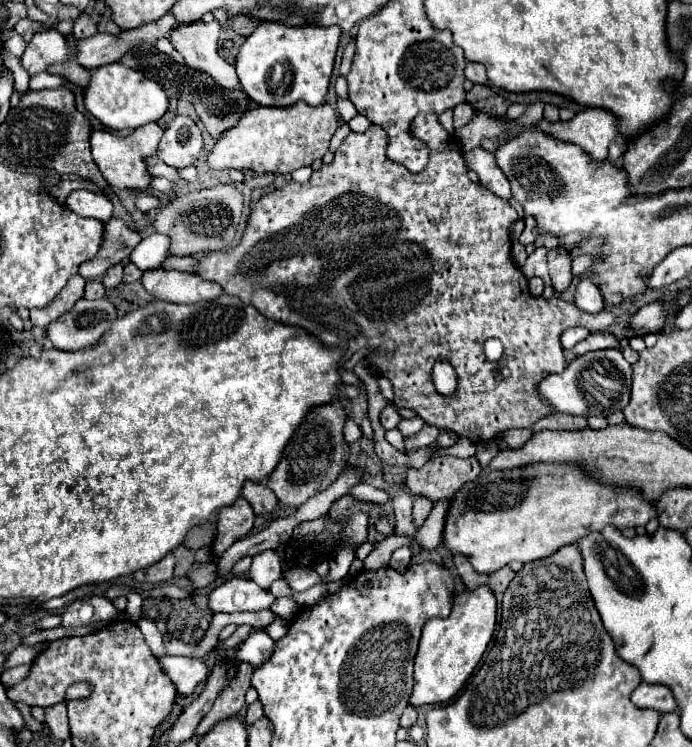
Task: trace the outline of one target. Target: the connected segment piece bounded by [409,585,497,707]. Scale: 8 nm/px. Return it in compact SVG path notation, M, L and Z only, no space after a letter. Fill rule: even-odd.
M489 587L461 591L453 597L451 613L445 619L431 619L423 625L419 651L415 657L415 687L409 703L413 707L427 703L445 703L457 695L467 677L481 661L497 623L497 601Z

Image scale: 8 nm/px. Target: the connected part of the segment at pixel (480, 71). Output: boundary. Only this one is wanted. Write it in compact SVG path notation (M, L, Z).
M467 63L465 67L465 79L469 79L471 83L487 83L487 75L485 75L485 67L483 63Z

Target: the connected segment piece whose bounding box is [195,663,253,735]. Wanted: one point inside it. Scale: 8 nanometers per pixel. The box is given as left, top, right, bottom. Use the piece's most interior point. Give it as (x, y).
(232, 698)

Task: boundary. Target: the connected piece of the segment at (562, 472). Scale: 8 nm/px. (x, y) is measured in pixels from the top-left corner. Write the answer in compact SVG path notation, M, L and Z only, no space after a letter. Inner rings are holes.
M527 465L507 471L485 471L477 481L465 483L453 497L445 515L443 529L443 547L453 555L461 553L469 559L469 563L479 573L493 573L511 561L529 563L535 559L543 559L553 555L559 547L575 543L579 537L585 537L591 531L601 531L605 525L613 525L617 529L647 525L647 521L655 515L655 509L649 501L645 501L639 491L605 487L589 479L575 465Z

